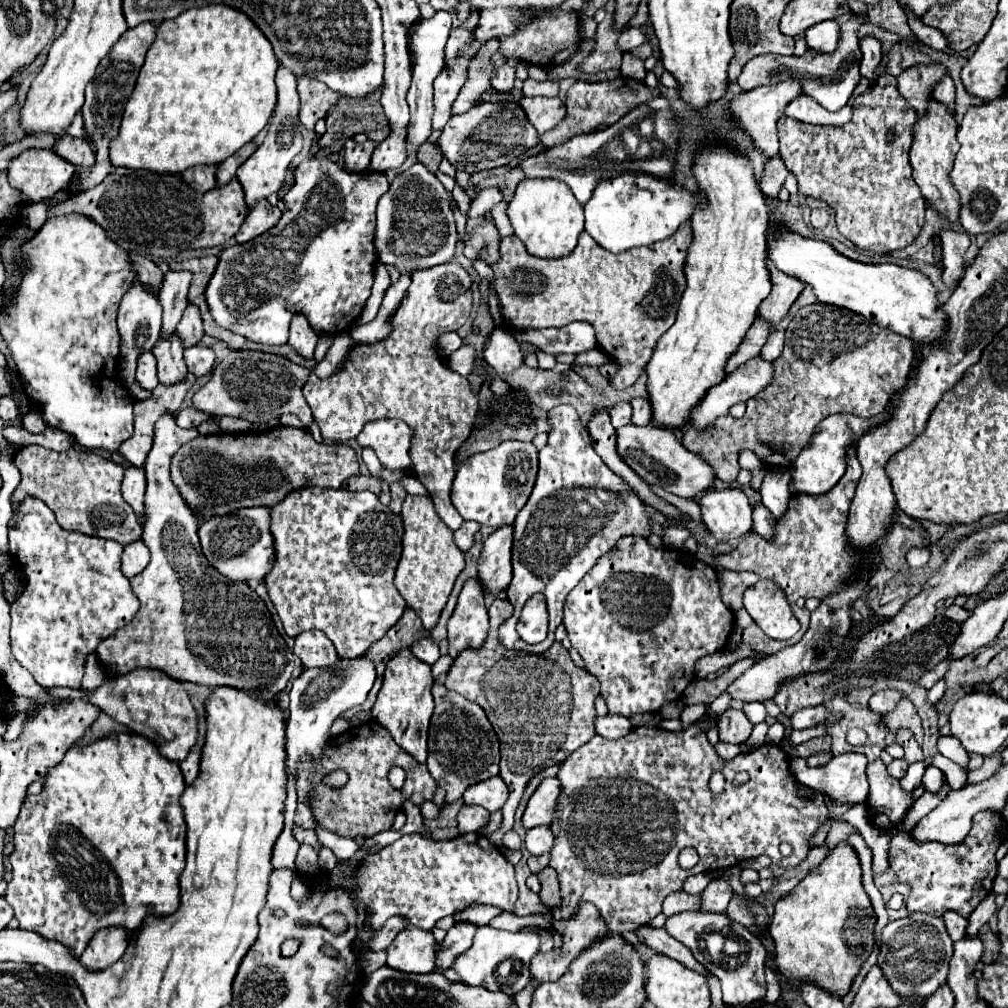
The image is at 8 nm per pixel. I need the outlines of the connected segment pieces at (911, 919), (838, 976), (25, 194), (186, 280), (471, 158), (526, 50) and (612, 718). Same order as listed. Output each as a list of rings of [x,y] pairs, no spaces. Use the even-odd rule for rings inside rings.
[[[914,913],[904,919],[892,921],[882,931],[878,967],[890,979],[896,991],[914,991],[928,999],[942,983],[946,983],[946,971],[952,955],[952,939],[944,927],[944,921],[934,915]]]
[[[840,843],[834,851],[830,851],[830,855],[816,869],[812,869],[796,885],[792,893],[788,893],[776,903],[768,933],[776,945],[778,971],[786,981],[812,983],[838,999],[842,999],[850,991],[854,977],[860,973],[864,961],[872,953],[874,925],[876,925],[876,915],[870,903],[870,897],[864,891],[860,879],[862,879],[860,859],[856,851],[848,843]]]
[[[26,149],[8,163],[8,183],[20,191],[24,203],[22,207],[52,197],[70,183],[72,175],[74,175],[74,165],[68,165],[62,157],[54,155],[54,151],[50,149]]]
[[[170,271],[164,275],[164,283],[158,293],[158,301],[164,309],[160,339],[170,339],[174,335],[176,325],[182,319],[184,309],[188,307],[186,301],[188,287],[190,287],[190,275],[186,275],[186,271],[178,271],[178,273]]]
[[[510,101],[478,103],[470,111],[450,117],[436,141],[442,159],[450,161],[456,169],[464,169],[468,175],[486,169],[506,167],[512,161],[520,159],[524,149],[532,149],[536,145],[538,145],[538,133],[534,131],[534,127],[526,119],[518,103]]]
[[[558,13],[558,15],[546,15],[538,17],[532,23],[520,27],[516,35],[512,37],[500,37],[500,49],[512,57],[516,55],[522,61],[528,61],[530,65],[542,67],[542,69],[554,69],[556,65],[570,59],[578,47],[580,47],[580,19],[576,13]]]
[[[604,715],[596,717],[596,733],[606,739],[620,739],[632,729],[628,717],[622,715]]]

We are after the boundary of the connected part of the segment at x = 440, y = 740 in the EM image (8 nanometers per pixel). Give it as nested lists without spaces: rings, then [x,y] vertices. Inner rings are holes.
[[[434,679],[432,685],[434,697],[434,715],[430,719],[428,733],[428,771],[440,787],[446,789],[446,803],[458,801],[470,785],[476,785],[484,779],[498,775],[500,749],[498,737],[480,705],[468,701],[456,691],[448,691]]]

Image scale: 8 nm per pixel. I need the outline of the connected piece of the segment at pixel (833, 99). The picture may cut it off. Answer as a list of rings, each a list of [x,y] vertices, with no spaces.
[[[866,13],[860,15],[852,15],[848,19],[848,23],[844,23],[842,27],[842,39],[838,43],[838,51],[834,51],[834,55],[810,55],[810,51],[802,57],[784,57],[784,55],[760,55],[758,59],[750,59],[750,63],[746,63],[746,67],[742,69],[740,77],[738,77],[738,85],[742,91],[752,91],[756,87],[764,87],[764,85],[776,85],[778,81],[786,81],[786,79],[802,79],[804,83],[804,93],[810,95],[812,99],[816,99],[822,107],[826,107],[828,111],[838,111],[842,109],[852,91],[856,89],[858,81],[860,81],[860,61],[862,61],[862,51],[860,51],[860,41],[856,37],[860,25],[866,21]]]

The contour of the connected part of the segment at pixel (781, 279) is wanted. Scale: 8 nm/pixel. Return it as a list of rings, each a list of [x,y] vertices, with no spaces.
[[[768,263],[768,269],[770,269],[770,279],[772,279],[772,291],[762,301],[758,313],[762,319],[770,319],[770,323],[776,325],[786,317],[790,305],[802,293],[804,283],[792,275],[782,273],[774,263]]]

